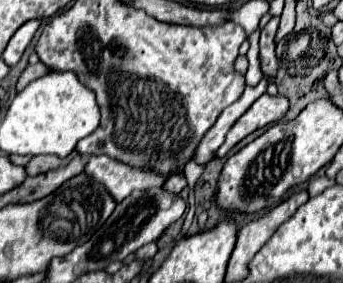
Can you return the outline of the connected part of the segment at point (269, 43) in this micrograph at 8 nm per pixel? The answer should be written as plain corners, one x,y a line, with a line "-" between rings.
271,18
261,32
261,70
267,76
277,74
277,58
275,58
277,28
279,28
279,18

